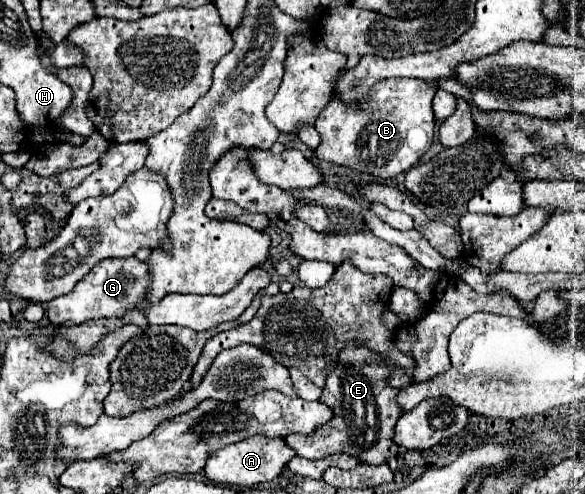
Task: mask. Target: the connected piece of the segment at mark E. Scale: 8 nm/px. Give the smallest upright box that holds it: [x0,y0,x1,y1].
[285,345,401,465]

